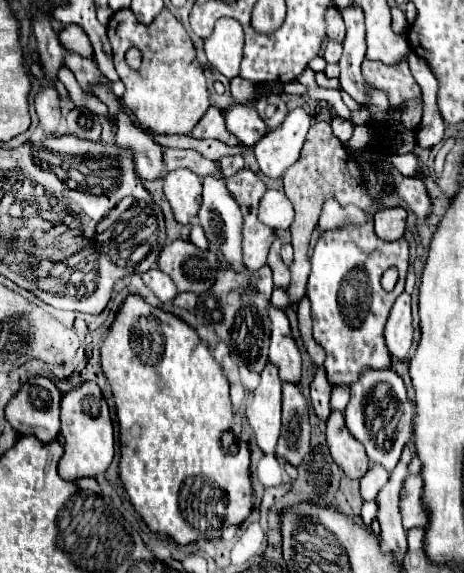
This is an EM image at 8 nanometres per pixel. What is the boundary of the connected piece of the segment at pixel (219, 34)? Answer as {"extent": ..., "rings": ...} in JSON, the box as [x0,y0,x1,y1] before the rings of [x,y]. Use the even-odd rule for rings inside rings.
{"extent":[204,17,244,79],"rings":[[[232,17],[218,19],[212,35],[204,41],[208,61],[228,79],[234,79],[240,73],[242,47],[244,47],[242,25]]]}

